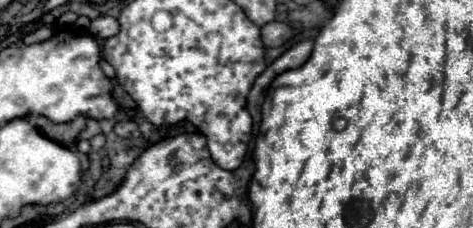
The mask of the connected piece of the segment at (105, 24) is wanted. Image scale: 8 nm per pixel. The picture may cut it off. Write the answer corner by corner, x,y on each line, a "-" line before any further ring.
97,17
91,21
91,35
97,39
107,39
113,37
119,31
117,19
113,17

